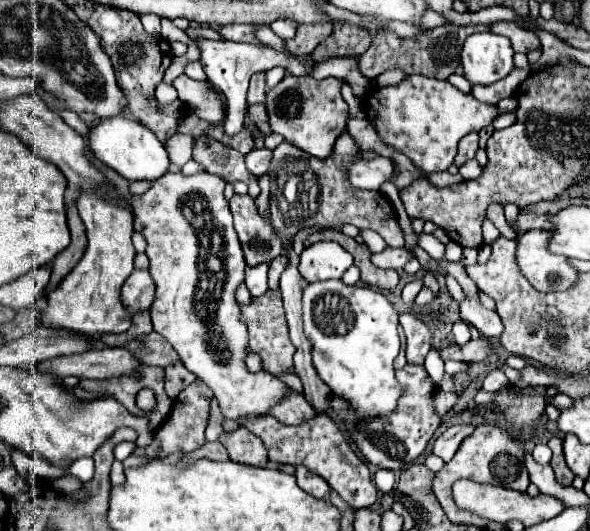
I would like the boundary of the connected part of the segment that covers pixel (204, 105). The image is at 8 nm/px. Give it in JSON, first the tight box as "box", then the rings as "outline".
{"box":[174,75,222,123],"outline":[[[180,75],[174,79],[174,87],[178,89],[180,101],[196,107],[198,117],[208,123],[218,123],[222,119],[222,101],[218,101],[216,89],[208,81],[194,81],[188,75]]]}

